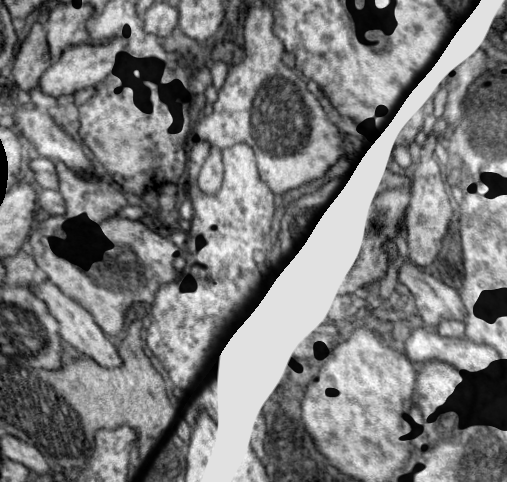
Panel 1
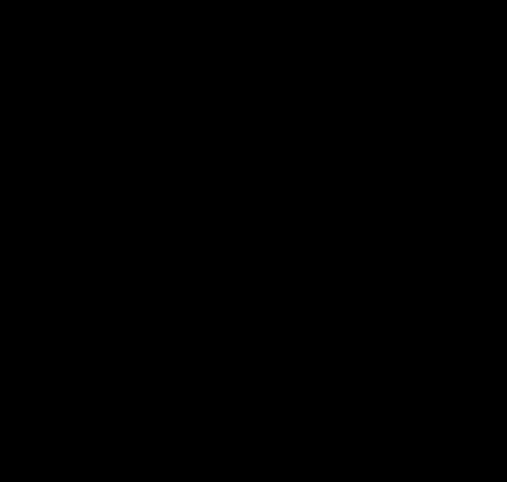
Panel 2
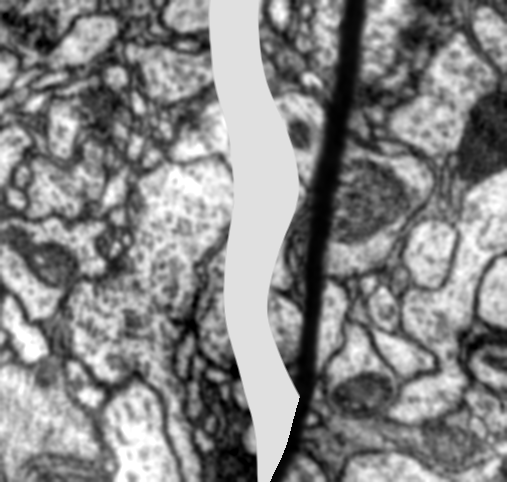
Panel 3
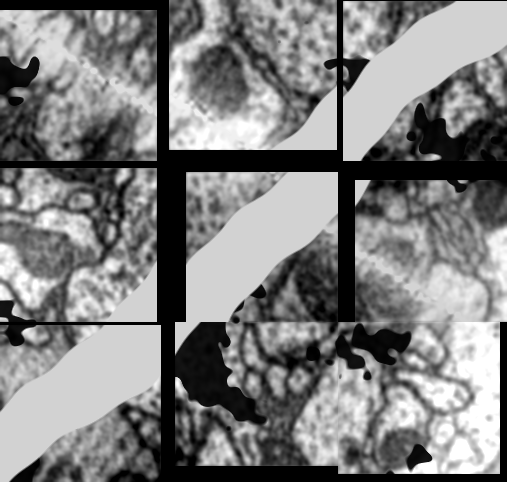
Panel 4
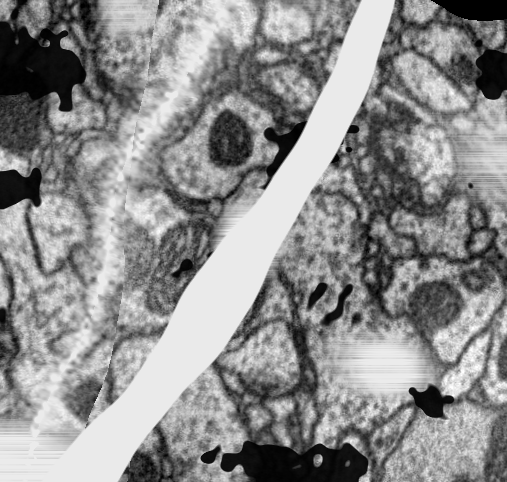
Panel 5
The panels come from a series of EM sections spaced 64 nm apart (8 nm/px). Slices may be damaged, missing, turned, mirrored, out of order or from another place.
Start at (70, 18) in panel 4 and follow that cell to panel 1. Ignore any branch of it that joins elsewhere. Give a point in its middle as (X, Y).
(83, 65)

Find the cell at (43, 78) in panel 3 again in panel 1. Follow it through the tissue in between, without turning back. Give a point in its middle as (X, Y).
(42, 102)

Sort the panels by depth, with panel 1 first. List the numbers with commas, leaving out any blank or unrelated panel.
1, 4, 5, 3

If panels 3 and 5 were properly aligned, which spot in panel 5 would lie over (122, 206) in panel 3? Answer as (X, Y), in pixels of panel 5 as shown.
(371, 240)

